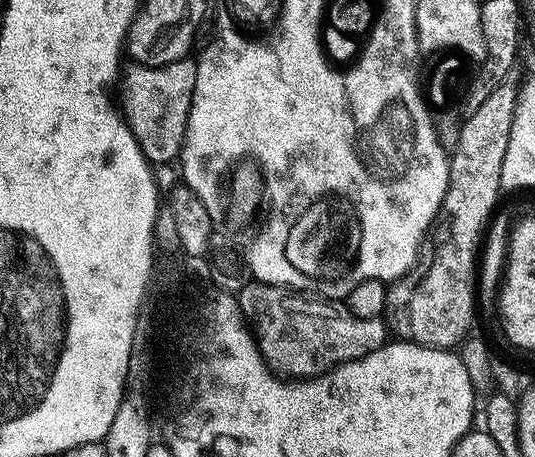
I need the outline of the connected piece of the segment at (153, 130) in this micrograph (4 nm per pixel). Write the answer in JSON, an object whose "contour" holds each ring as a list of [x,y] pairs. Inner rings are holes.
{"contour":[[[190,58],[177,60],[159,68],[149,68],[147,64],[134,64],[125,69],[124,115],[140,150],[151,165],[170,164],[173,160],[175,163],[182,155],[192,94],[196,90],[197,69],[197,63]]]}

